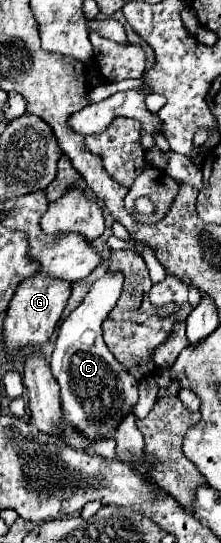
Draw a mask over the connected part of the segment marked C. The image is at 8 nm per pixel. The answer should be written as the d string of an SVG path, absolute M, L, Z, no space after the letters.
M105 273L97 279L83 303L63 321L55 341L55 351L51 355L51 373L61 387L61 409L65 419L89 441L111 439L113 431L117 431L119 423L137 403L137 379L131 377L119 361L115 361L113 353L109 353L101 329L103 319L119 299L121 287L121 273Z

